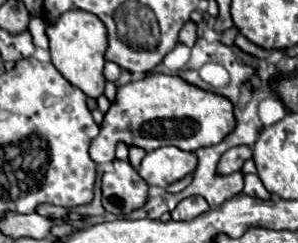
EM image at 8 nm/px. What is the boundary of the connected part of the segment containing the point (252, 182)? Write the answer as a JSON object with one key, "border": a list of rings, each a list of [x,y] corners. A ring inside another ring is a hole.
{"border":[[[245,174],[243,192],[247,196],[255,196],[255,198],[261,198],[261,200],[269,200],[271,198],[271,192],[263,186],[263,182],[261,182],[261,178],[257,174]]]}

